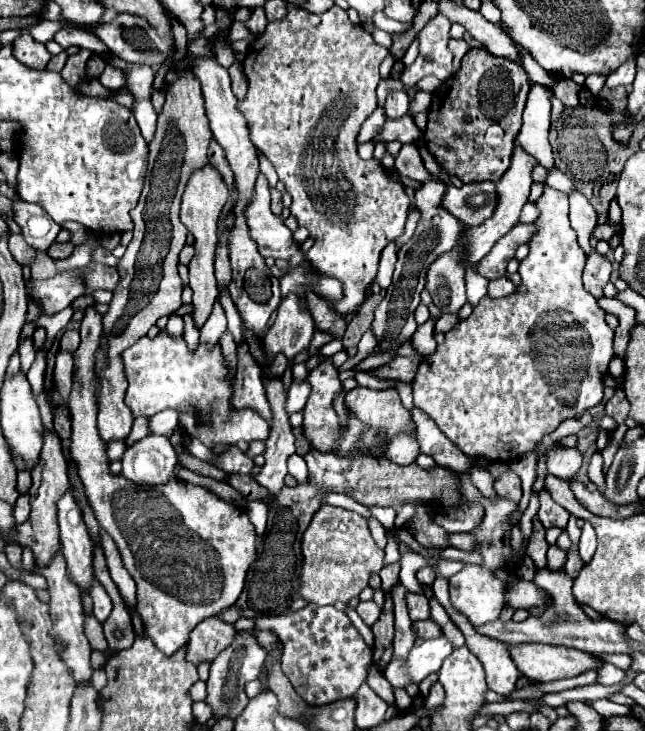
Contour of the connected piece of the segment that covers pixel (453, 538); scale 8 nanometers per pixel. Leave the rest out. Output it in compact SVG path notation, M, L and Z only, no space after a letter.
M450 533L447 537L451 545L458 545L459 548L466 551L472 551L475 546L475 538L467 533Z

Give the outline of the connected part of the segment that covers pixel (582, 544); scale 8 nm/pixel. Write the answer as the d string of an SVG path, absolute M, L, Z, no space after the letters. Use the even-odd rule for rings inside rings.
M585 522L583 526L583 534L581 534L581 540L579 540L579 556L583 558L583 562L591 562L593 554L595 554L595 546L597 546L597 540L595 540L595 532L593 532L593 526L589 522Z

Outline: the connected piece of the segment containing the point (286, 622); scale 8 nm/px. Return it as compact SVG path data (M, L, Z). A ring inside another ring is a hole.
M309 604L303 610L297 610L293 614L287 614L285 609L285 606L279 606L277 610L274 610L274 616L270 612L266 614L266 617L254 618L255 629L273 630L281 638L281 642L283 642L283 672L289 678L289 682L293 684L295 692L307 704L313 704L313 706L323 706L323 704L331 704L337 700L353 698L357 688L367 680L367 672L371 666L371 648L363 642L357 628L347 618L347 614L337 610L335 606L317 606L317 604Z

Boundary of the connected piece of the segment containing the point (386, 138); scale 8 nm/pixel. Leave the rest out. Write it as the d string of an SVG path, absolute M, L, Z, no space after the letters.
M403 116L399 120L385 120L383 130L373 138L375 144L377 142L393 142L393 140L399 140L399 142L421 140L421 142L425 142L421 130L417 130L411 116Z

